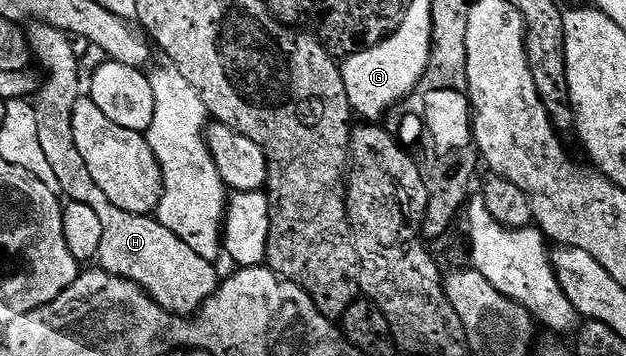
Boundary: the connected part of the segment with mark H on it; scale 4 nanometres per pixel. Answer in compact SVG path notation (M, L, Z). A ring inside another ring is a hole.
M47 23L33 24L29 30L31 31L25 32L24 38L30 44L30 54L36 63L46 70L46 79L44 75L36 92L36 98L33 100L36 109L36 130L40 133L40 145L44 149L44 157L48 157L53 171L56 172L56 181L60 181L61 194L67 200L70 198L72 202L87 207L94 214L93 222L102 231L100 249L96 256L97 266L116 277L140 285L163 309L171 311L174 315L187 317L197 315L198 309L206 304L206 300L218 292L220 274L218 275L217 269L214 268L215 264L211 260L200 257L200 253L195 253L190 246L184 245L184 241L180 241L180 237L176 237L172 229L164 229L164 225L159 223L157 218L128 213L117 205L112 205L112 201L104 197L96 181L92 181L92 173L88 173L88 165L84 165L84 157L80 157L80 149L76 149L76 137L72 137L72 109L76 109L76 101L84 91L83 80L82 83L78 80L78 55L73 47L75 44L71 36L65 35L60 29L49 27Z

